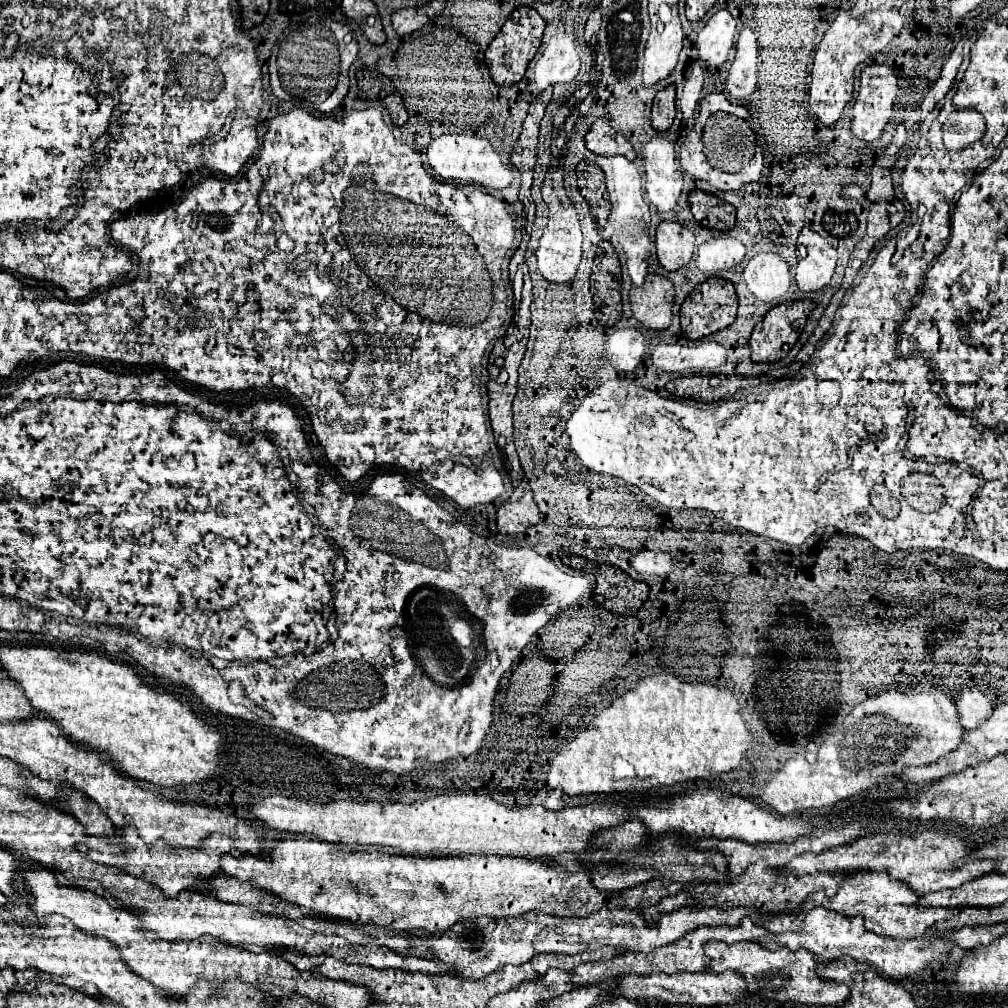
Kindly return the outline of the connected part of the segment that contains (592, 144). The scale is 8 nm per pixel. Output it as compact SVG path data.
M598 118L590 126L584 140L586 140L586 148L594 154L600 154L600 156L622 154L630 160L636 160L636 152L634 152L632 144L626 140L626 136L622 136L620 132L614 132L612 126L608 124L608 120L604 120L604 118Z

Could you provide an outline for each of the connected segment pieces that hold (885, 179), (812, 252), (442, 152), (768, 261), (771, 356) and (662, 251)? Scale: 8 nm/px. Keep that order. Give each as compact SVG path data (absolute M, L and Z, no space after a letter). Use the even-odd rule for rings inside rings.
M874 174L872 186L870 186L866 196L872 202L892 200L894 198L894 180L892 180L892 174Z
M804 228L796 244L798 266L796 266L796 284L800 292L822 290L836 268L836 250L816 232Z
M442 134L430 142L426 158L430 168L446 180L464 180L486 190L500 190L512 182L514 168L502 162L502 154L496 152L486 138L478 138L474 134Z
M756 254L744 268L748 290L762 302L774 302L792 288L790 266L778 254Z
M794 300L774 306L750 336L750 352L754 362L776 362L788 354L804 330L808 314L814 306L808 300Z
M662 222L656 228L656 254L666 270L680 270L694 254L694 234L680 222Z

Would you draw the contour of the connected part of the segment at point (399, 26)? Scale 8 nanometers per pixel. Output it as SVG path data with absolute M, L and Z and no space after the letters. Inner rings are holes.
M404 8L404 10L398 10L392 18L392 26L398 34L410 34L418 28L422 28L424 24L428 22L428 18L420 18L418 16L418 10L416 8Z

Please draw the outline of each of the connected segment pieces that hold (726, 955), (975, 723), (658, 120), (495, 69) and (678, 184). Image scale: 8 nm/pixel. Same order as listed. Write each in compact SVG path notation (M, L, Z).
M706 942L706 954L712 958L712 970L724 972L724 970L738 970L744 974L748 982L750 994L756 994L760 998L772 998L772 1000L792 1000L802 1004L830 1004L840 1006L850 998L850 988L840 982L830 982L816 972L816 960L810 952L798 950L796 954L788 948L768 950L760 946L758 942Z
M960 694L956 698L960 710L960 722L966 730L976 730L990 718L990 710L994 710L994 702L986 694Z
M666 86L654 98L652 126L658 132L668 130L672 126L672 122L674 122L674 98L676 98L676 88L674 86Z
M520 6L518 10L514 10L508 16L506 24L502 26L498 36L492 40L492 44L486 50L486 64L488 64L488 70L490 70L496 84L512 86L512 84L516 84L516 82L520 82L524 78L528 62L534 58L538 46L542 44L544 28L546 28L546 22L530 6Z
M664 136L652 138L644 146L642 162L646 172L644 188L650 204L654 204L660 212L674 210L684 186L684 176L676 162L674 144Z

